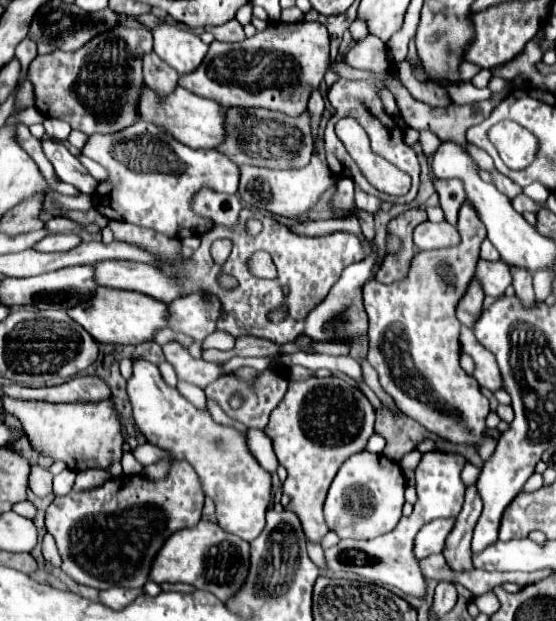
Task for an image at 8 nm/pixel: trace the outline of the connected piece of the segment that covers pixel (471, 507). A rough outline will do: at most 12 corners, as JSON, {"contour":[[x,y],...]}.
{"contour":[[467,488],[461,514],[449,532],[445,558],[453,570],[469,564],[473,528],[481,516],[481,498]]}

